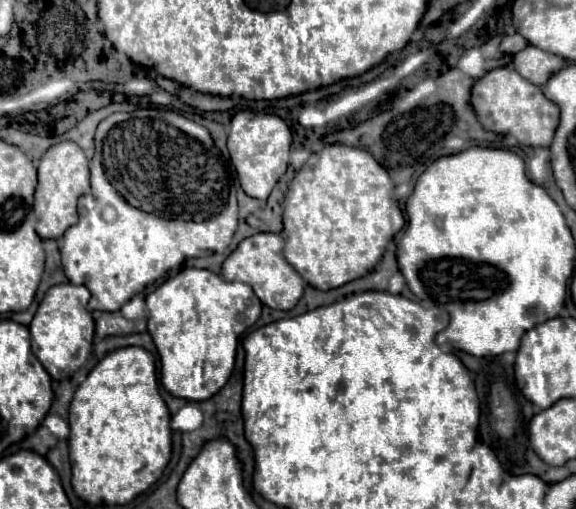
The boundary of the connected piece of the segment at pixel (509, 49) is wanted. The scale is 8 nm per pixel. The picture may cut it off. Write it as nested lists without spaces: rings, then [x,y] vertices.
[[[519,33],[509,35],[509,37],[503,37],[503,41],[501,41],[501,51],[507,53],[507,55],[515,55],[517,51],[521,51],[525,47],[527,47],[527,41]]]

